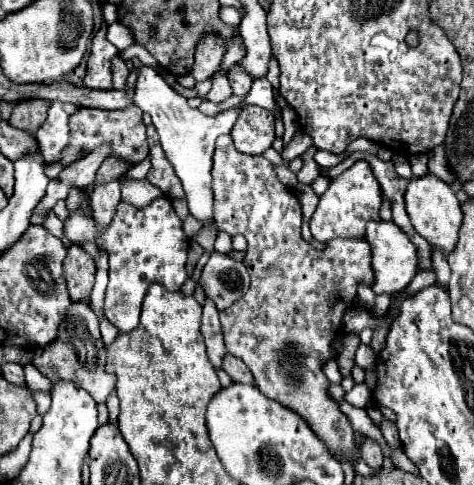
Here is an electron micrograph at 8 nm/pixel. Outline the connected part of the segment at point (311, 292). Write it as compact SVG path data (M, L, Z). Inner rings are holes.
M221 135L217 139L211 175L213 213L217 229L227 231L231 237L235 237L237 233L245 235L249 245L245 265L249 267L251 287L243 299L221 311L225 347L229 353L245 361L255 377L255 385L261 389L263 395L299 413L333 455L347 457L351 465L355 465L359 457L355 431L347 415L341 411L339 403L329 395L329 379L323 373L323 365L335 357L333 343L339 337L345 311L355 305L357 287L373 287L375 277L371 267L371 245L365 239L337 239L329 241L321 251L311 247L301 237L303 213L295 191L291 191L277 179L273 165L265 157L245 155L237 151L231 135Z

